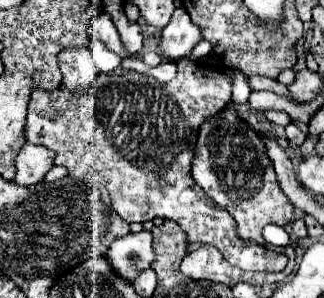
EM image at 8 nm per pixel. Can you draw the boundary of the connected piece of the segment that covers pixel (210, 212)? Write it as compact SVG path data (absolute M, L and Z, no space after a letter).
M187 58L177 62L177 76L163 84L151 78L141 78L137 72L127 72L123 68L111 74L101 74L91 86L87 98L71 98L63 88L55 92L37 90L31 94L31 106L27 110L25 138L27 142L41 144L55 152L55 164L65 166L69 176L89 184L103 184L111 194L113 210L125 222L145 222L153 218L173 220L181 226L187 242L213 244L231 265L250 272L279 272L287 264L287 258L275 250L261 244L243 242L235 234L235 220L223 208L219 208L203 192L201 186L191 178L191 162L195 154L195 140L201 122L219 114L231 102L231 76L221 66L187 62Z

